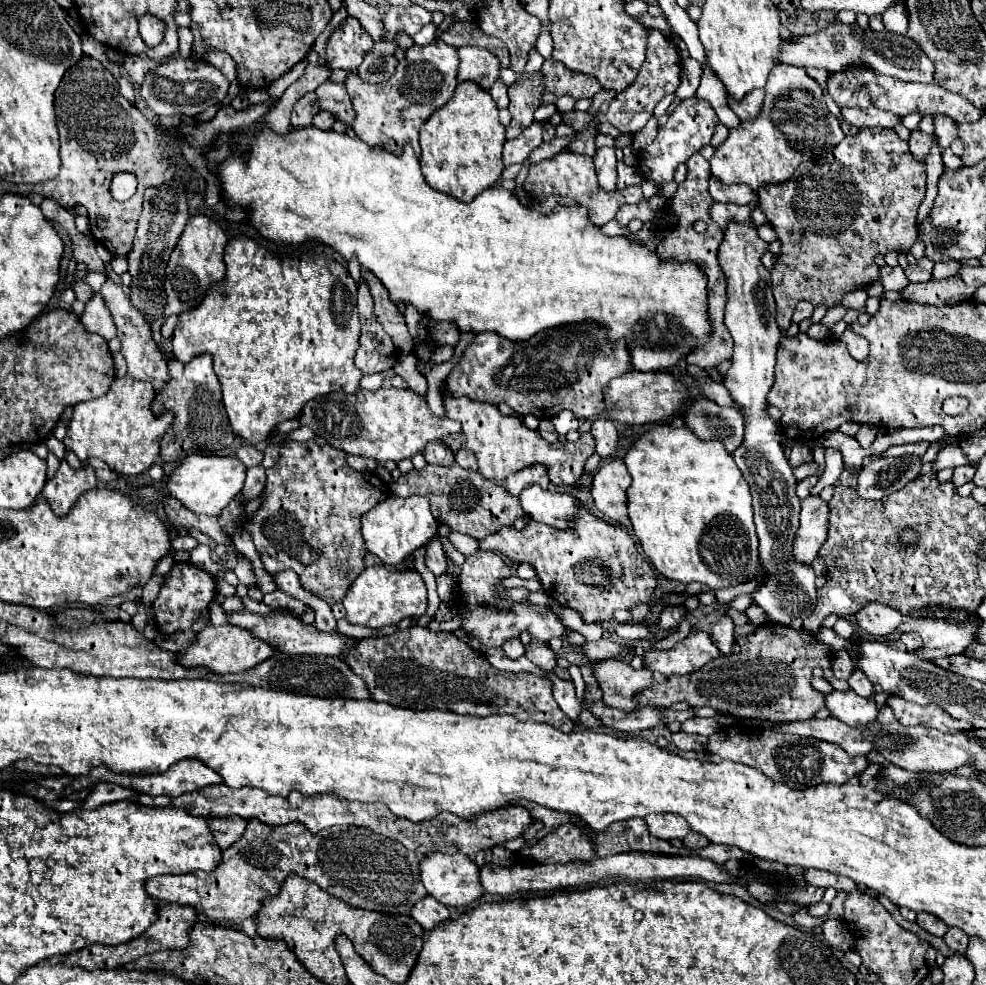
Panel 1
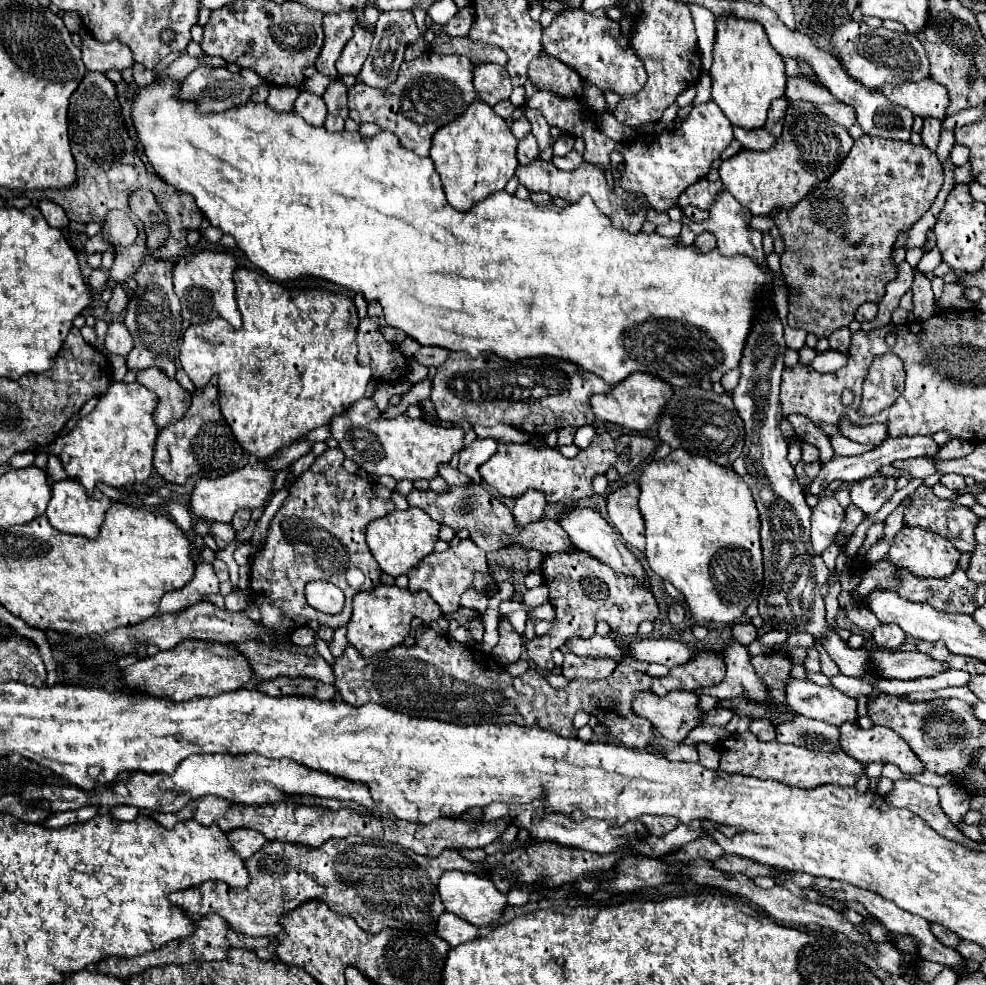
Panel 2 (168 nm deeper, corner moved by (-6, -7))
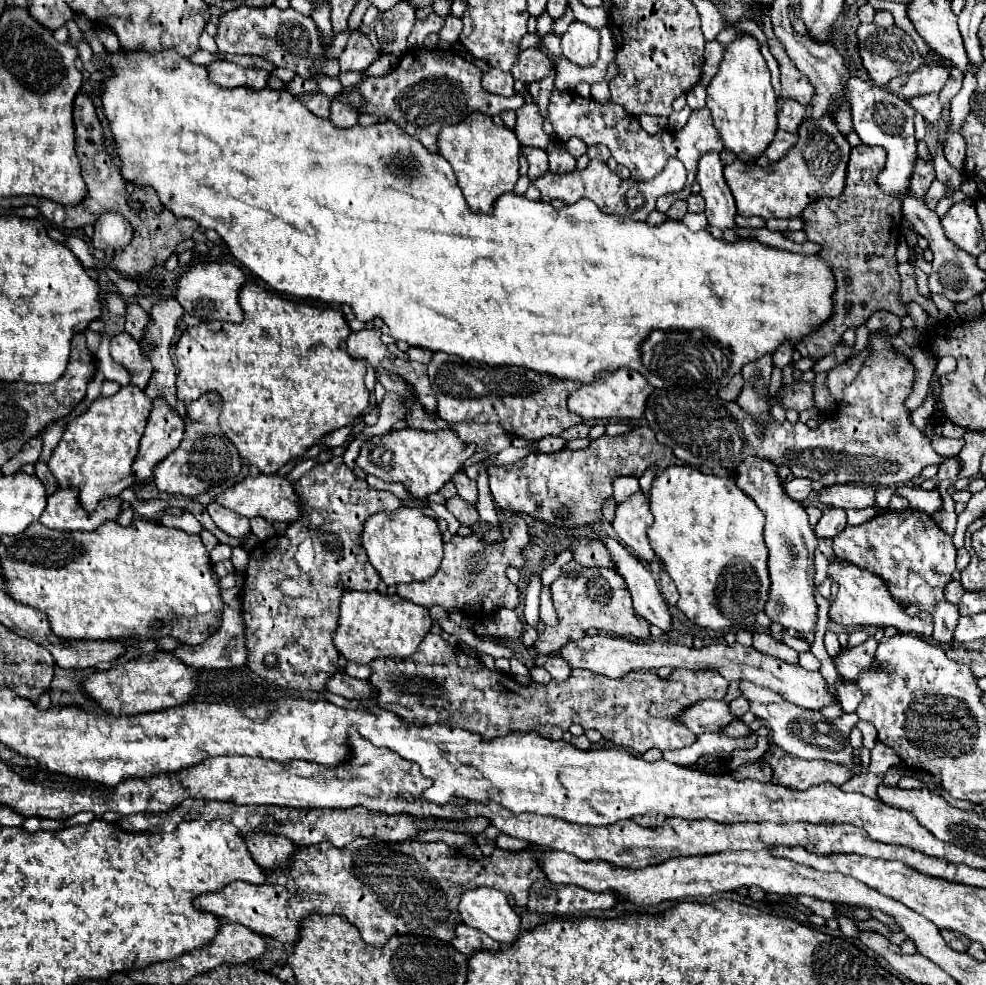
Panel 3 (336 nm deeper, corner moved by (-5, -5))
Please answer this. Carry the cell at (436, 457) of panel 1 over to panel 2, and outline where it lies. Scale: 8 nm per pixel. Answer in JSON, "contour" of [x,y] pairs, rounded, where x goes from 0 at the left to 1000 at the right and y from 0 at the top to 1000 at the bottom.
{"contour":[[[447,471],[445,483],[447,483],[455,493],[476,493],[476,491],[478,491],[478,485],[476,485],[476,483],[468,481],[466,477],[457,475],[455,471]]]}

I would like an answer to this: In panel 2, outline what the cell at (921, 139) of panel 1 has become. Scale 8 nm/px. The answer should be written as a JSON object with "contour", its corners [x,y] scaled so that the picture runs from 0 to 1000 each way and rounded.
{"contour":[[[938,118],[936,120],[936,132],[934,132],[934,138],[936,138],[936,146],[944,152],[950,150],[950,138],[954,136],[954,122],[952,120],[944,120],[944,118]]]}

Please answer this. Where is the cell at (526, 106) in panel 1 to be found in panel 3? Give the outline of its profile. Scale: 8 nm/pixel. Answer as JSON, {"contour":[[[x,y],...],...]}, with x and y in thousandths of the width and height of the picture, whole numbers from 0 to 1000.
{"contour":[[[529,150],[529,158],[535,162],[535,179],[548,181],[554,173],[556,173],[556,160],[554,160],[554,152],[550,150]]]}

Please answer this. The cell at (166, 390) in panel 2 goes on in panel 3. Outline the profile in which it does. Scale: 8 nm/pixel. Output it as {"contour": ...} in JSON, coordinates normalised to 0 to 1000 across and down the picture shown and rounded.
{"contour":[[[156,404],[156,414],[152,418],[142,459],[136,469],[136,483],[140,489],[154,487],[154,475],[162,467],[166,467],[187,443],[187,426],[174,412],[166,408],[166,404]]]}

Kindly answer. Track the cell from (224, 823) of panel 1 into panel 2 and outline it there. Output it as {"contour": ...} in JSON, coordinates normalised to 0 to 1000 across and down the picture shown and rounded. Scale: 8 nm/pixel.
{"contour":[[[242,841],[240,845],[232,845],[230,849],[236,861],[240,863],[240,867],[246,869],[246,873],[253,873],[261,863],[265,863],[273,855],[269,849],[265,849],[265,845],[246,843],[246,841]]]}

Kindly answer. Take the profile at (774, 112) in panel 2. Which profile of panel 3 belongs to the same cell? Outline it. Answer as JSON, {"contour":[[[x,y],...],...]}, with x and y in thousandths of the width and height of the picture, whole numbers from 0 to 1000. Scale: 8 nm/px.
{"contour":[[[789,99],[789,130],[797,134],[807,134],[811,124],[817,120],[817,110],[807,102]]]}

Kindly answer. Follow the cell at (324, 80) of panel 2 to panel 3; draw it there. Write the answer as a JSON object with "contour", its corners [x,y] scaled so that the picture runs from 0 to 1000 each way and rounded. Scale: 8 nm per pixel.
{"contour":[[[346,73],[343,77],[347,87],[349,89],[352,88],[356,88],[360,85],[362,85],[363,83],[365,83],[365,81],[368,81],[369,79],[371,79],[371,76],[367,73]]]}

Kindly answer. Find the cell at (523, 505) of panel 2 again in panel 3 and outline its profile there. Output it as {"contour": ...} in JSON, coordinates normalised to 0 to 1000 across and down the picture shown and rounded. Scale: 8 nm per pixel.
{"contour":[[[523,522],[517,524],[507,538],[509,538],[509,550],[497,554],[492,554],[481,542],[458,544],[458,548],[450,552],[450,566],[442,583],[430,591],[404,593],[402,603],[426,615],[446,613],[450,617],[467,617],[475,627],[483,629],[487,625],[499,623],[505,617],[523,617],[527,613],[527,601],[525,595],[513,587],[513,577],[523,575],[527,579],[533,573],[529,558],[538,550],[535,532],[527,522]]]}

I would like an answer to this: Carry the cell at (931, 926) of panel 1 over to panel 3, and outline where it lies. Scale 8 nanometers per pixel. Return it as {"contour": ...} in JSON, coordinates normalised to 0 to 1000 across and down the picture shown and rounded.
{"contour":[[[953,944],[955,952],[959,954],[959,958],[966,962],[966,964],[972,964],[972,966],[980,966],[982,960],[984,960],[984,954],[978,952],[978,948],[970,948],[966,944]]]}

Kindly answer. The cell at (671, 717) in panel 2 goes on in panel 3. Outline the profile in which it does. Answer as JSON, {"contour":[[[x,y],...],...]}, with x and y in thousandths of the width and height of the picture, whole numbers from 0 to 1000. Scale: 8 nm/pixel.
{"contour":[[[714,711],[694,721],[688,733],[692,737],[698,737],[698,741],[702,741],[704,745],[714,745],[714,743],[728,743],[732,737],[742,733],[742,727],[736,713]]]}

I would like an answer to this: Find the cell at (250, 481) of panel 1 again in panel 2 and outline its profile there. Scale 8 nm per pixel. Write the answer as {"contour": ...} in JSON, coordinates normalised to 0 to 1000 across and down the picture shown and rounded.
{"contour":[[[240,520],[232,532],[236,534],[236,538],[238,538],[238,540],[244,540],[244,538],[248,538],[248,536],[251,536],[253,528],[255,528],[255,520]]]}

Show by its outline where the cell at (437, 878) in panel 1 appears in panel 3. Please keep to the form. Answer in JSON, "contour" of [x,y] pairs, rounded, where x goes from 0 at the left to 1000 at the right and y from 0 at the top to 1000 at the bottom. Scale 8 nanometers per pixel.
{"contour":[[[483,902],[483,904],[473,904],[467,910],[467,920],[465,920],[467,932],[471,938],[495,948],[507,958],[519,958],[525,948],[527,948],[527,932],[525,928],[517,922],[513,910],[501,902]]]}

